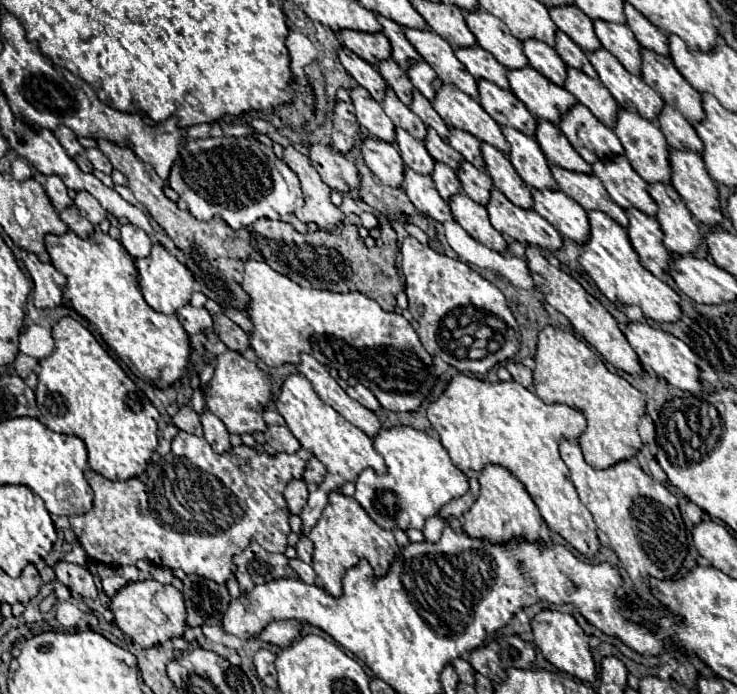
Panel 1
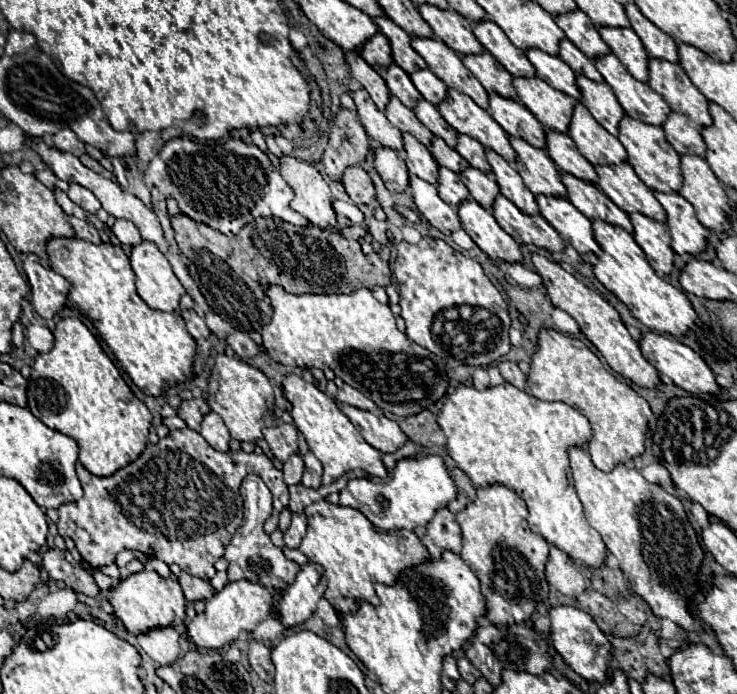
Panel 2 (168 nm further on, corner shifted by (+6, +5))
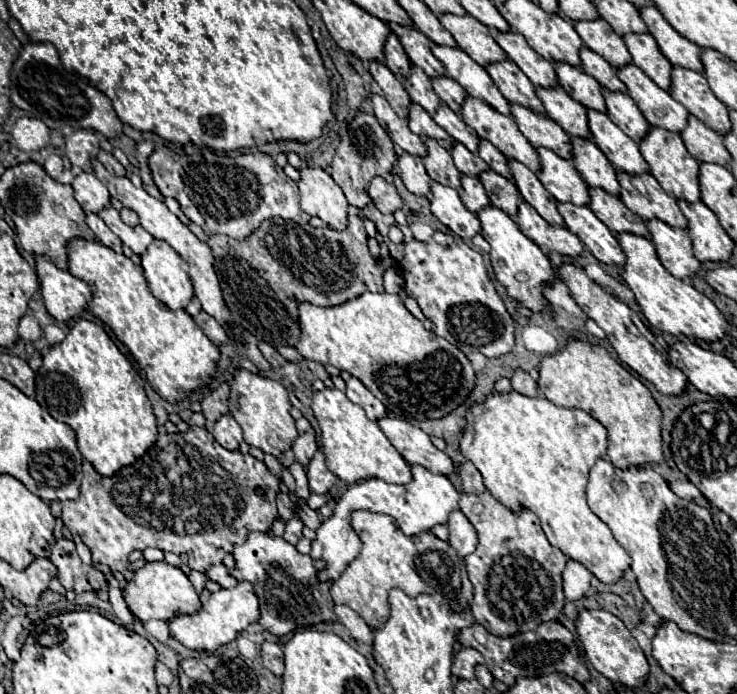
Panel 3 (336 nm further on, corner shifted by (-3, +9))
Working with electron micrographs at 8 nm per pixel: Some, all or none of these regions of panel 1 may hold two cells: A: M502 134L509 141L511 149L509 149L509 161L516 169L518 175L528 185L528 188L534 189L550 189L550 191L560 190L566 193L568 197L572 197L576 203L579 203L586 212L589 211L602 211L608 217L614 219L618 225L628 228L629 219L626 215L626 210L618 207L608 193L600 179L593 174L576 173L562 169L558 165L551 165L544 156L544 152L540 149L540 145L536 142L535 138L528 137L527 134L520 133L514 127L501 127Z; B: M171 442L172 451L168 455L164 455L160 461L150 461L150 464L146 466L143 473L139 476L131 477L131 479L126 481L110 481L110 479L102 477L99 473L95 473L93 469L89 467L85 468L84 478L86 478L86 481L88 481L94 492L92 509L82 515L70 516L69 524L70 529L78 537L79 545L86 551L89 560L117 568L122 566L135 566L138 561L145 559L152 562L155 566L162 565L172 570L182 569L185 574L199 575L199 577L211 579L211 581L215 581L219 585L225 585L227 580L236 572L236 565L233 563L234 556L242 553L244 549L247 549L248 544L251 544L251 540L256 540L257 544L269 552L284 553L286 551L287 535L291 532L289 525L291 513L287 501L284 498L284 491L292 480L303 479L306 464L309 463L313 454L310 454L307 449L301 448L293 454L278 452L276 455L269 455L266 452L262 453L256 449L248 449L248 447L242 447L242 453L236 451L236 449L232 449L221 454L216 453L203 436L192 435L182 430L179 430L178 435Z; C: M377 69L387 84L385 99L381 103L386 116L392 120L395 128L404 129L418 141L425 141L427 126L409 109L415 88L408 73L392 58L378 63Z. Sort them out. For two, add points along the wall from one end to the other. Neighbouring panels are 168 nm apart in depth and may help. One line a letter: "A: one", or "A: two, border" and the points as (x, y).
A: two, border (549, 164), (551, 175), (557, 182), (559, 189)
B: one
C: two, border (387, 86), (397, 96), (408, 106)

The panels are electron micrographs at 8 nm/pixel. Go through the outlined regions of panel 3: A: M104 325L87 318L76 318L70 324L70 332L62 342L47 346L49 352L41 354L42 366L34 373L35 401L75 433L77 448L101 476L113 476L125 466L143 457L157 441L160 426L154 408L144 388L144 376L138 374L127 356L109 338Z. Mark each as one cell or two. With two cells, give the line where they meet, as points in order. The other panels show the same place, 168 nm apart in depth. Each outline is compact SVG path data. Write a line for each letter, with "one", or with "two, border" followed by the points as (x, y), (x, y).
A: one

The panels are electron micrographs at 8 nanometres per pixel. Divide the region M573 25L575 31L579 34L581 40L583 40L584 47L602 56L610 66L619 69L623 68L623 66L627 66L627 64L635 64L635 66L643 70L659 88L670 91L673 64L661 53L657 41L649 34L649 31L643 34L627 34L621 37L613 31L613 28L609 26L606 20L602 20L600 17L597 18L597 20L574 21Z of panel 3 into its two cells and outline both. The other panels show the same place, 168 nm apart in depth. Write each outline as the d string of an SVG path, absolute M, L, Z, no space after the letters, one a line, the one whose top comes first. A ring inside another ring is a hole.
M602 18L573 22L574 29L583 40L584 47L602 56L610 66L619 69L632 64L632 57L623 37L618 36Z
M649 31L622 37L631 54L632 64L643 70L659 88L670 91L673 64L661 53L657 41L649 34Z

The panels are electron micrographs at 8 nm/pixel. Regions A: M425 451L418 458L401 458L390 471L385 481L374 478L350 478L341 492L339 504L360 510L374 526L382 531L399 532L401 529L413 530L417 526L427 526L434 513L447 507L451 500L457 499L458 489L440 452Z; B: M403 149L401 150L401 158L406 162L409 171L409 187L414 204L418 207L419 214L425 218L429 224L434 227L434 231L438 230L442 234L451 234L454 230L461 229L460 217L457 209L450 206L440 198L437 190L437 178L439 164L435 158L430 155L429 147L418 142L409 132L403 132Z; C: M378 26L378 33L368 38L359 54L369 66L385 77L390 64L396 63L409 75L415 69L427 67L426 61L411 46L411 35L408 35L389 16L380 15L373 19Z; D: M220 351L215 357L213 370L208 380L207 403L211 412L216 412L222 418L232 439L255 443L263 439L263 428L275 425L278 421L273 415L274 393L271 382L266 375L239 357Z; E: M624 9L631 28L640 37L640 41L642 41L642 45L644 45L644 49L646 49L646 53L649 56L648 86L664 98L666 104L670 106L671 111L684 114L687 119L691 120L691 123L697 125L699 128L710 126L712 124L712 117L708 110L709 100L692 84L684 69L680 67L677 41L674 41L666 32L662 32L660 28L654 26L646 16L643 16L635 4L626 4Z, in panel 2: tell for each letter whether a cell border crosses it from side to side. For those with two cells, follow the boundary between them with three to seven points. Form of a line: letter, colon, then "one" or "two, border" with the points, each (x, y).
A: one
B: two, border (409, 173), (414, 173), (436, 185)
C: two, border (379, 30), (389, 41), (393, 62)
D: one
E: two, border (649, 57), (659, 57), (678, 63)

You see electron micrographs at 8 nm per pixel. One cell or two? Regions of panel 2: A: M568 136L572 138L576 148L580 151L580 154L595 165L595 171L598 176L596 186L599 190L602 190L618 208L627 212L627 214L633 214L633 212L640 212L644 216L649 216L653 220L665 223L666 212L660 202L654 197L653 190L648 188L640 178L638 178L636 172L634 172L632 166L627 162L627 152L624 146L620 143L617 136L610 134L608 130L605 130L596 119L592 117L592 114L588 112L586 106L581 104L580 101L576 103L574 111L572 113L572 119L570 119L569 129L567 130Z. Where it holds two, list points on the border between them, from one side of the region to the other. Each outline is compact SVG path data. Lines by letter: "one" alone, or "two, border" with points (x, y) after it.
A: two, border (626, 161), (610, 164), (595, 165)

